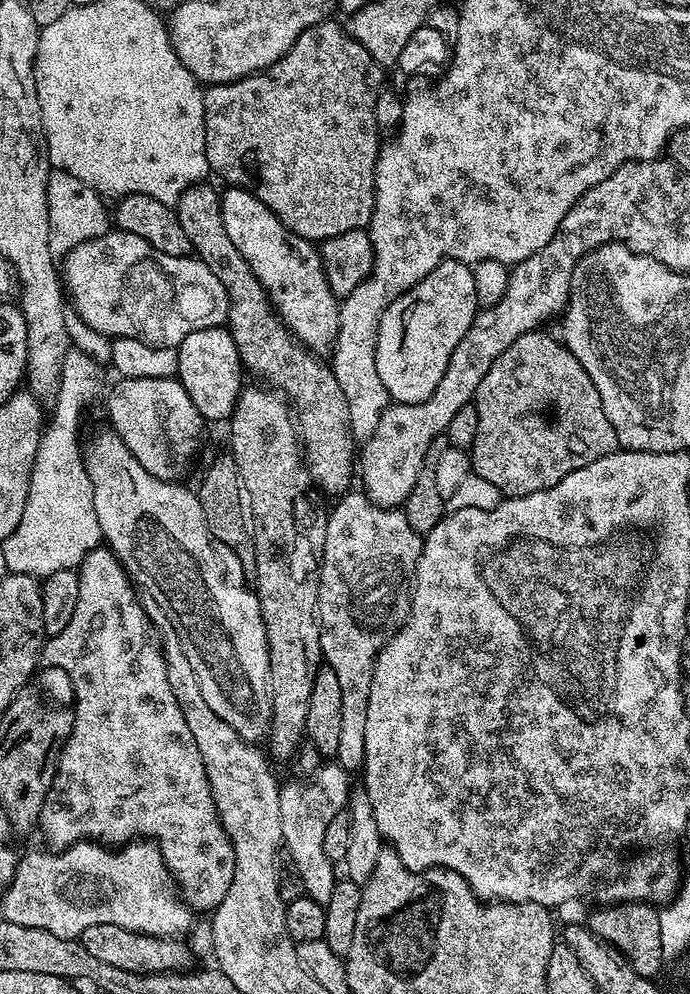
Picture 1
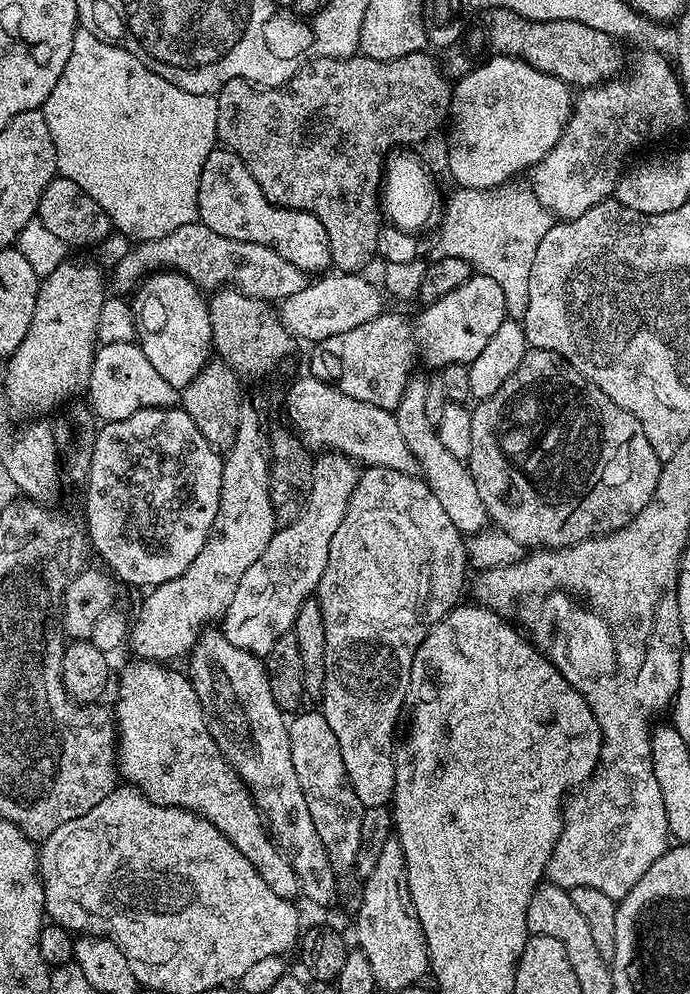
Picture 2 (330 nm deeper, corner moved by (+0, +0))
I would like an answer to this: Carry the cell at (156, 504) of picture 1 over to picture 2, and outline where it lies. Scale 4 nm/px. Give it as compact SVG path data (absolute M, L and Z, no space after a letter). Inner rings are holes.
M205 630L200 633L187 657L187 675L202 702L208 729L218 750L248 788L257 810L276 841L276 847L294 866L304 900L312 900L323 908L337 903L337 869L318 838L314 818L310 818L310 806L306 806L306 794L302 794L302 782L294 774L294 758L290 758L289 721L280 711L270 694L268 672L261 657L234 646L223 631Z

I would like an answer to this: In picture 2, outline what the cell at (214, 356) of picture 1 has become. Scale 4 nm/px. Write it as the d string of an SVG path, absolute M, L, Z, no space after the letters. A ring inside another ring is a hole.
M161 270L140 281L131 293L130 303L136 319L136 339L142 354L177 390L194 382L198 370L213 355L212 327L205 293L180 272Z

